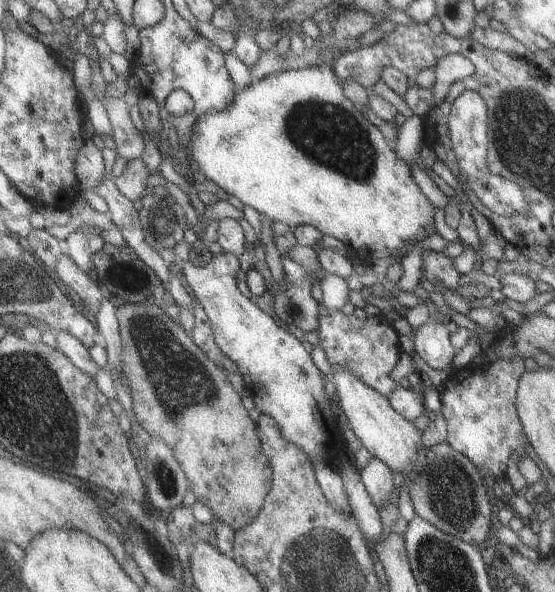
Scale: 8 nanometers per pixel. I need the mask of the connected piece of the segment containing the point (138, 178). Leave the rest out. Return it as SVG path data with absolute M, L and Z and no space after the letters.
M141 158L125 162L122 172L114 178L115 187L118 192L129 201L141 199L152 182L148 176L148 170Z

